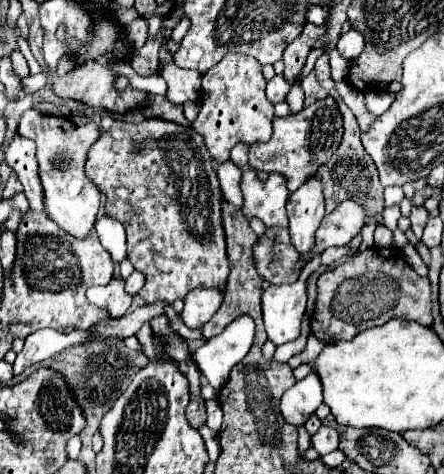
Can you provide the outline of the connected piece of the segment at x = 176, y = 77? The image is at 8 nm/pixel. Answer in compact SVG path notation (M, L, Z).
M166 32L162 34L160 40L160 70L158 74L166 80L168 84L168 100L174 104L184 104L188 100L196 100L200 96L200 74L196 70L182 70L172 62L172 56L168 54L166 48Z

